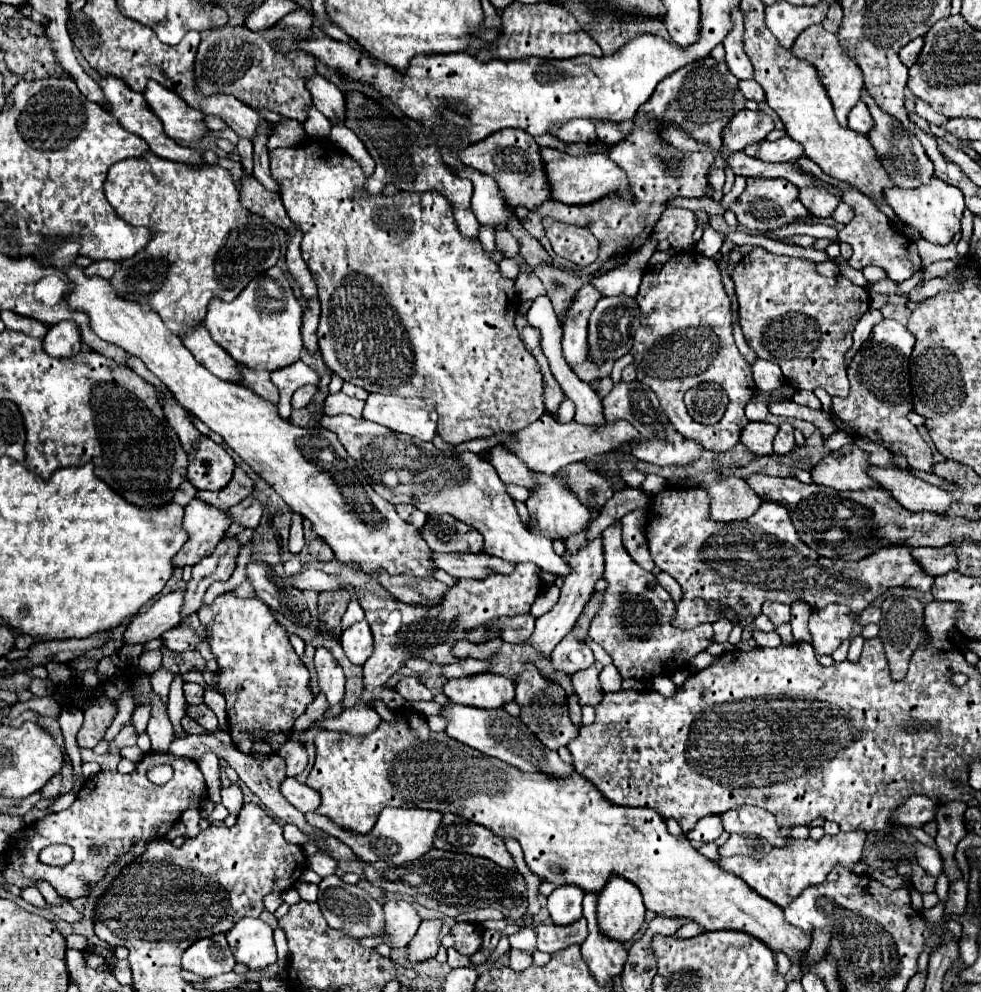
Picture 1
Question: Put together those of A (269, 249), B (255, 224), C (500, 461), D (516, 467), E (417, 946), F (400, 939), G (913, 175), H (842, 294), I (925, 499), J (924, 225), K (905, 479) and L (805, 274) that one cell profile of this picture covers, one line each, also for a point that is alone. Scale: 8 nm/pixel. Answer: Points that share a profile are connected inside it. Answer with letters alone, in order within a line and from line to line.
A B
C D
E
F
G
H L
I K
J

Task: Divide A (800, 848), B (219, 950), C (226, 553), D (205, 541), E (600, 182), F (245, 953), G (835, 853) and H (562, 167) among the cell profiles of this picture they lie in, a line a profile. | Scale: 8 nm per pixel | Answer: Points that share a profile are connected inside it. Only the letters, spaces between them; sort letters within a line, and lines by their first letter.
A G
B
C
D
E H
F

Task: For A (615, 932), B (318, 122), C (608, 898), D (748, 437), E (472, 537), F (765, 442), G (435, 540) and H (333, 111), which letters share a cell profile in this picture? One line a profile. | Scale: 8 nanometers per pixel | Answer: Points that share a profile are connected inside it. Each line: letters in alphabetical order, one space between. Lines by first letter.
A C
B
D F
E G
H

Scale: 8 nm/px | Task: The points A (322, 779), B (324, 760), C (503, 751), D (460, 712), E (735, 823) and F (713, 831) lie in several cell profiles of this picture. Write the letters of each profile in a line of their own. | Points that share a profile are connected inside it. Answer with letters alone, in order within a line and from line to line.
A B
C D
E
F

